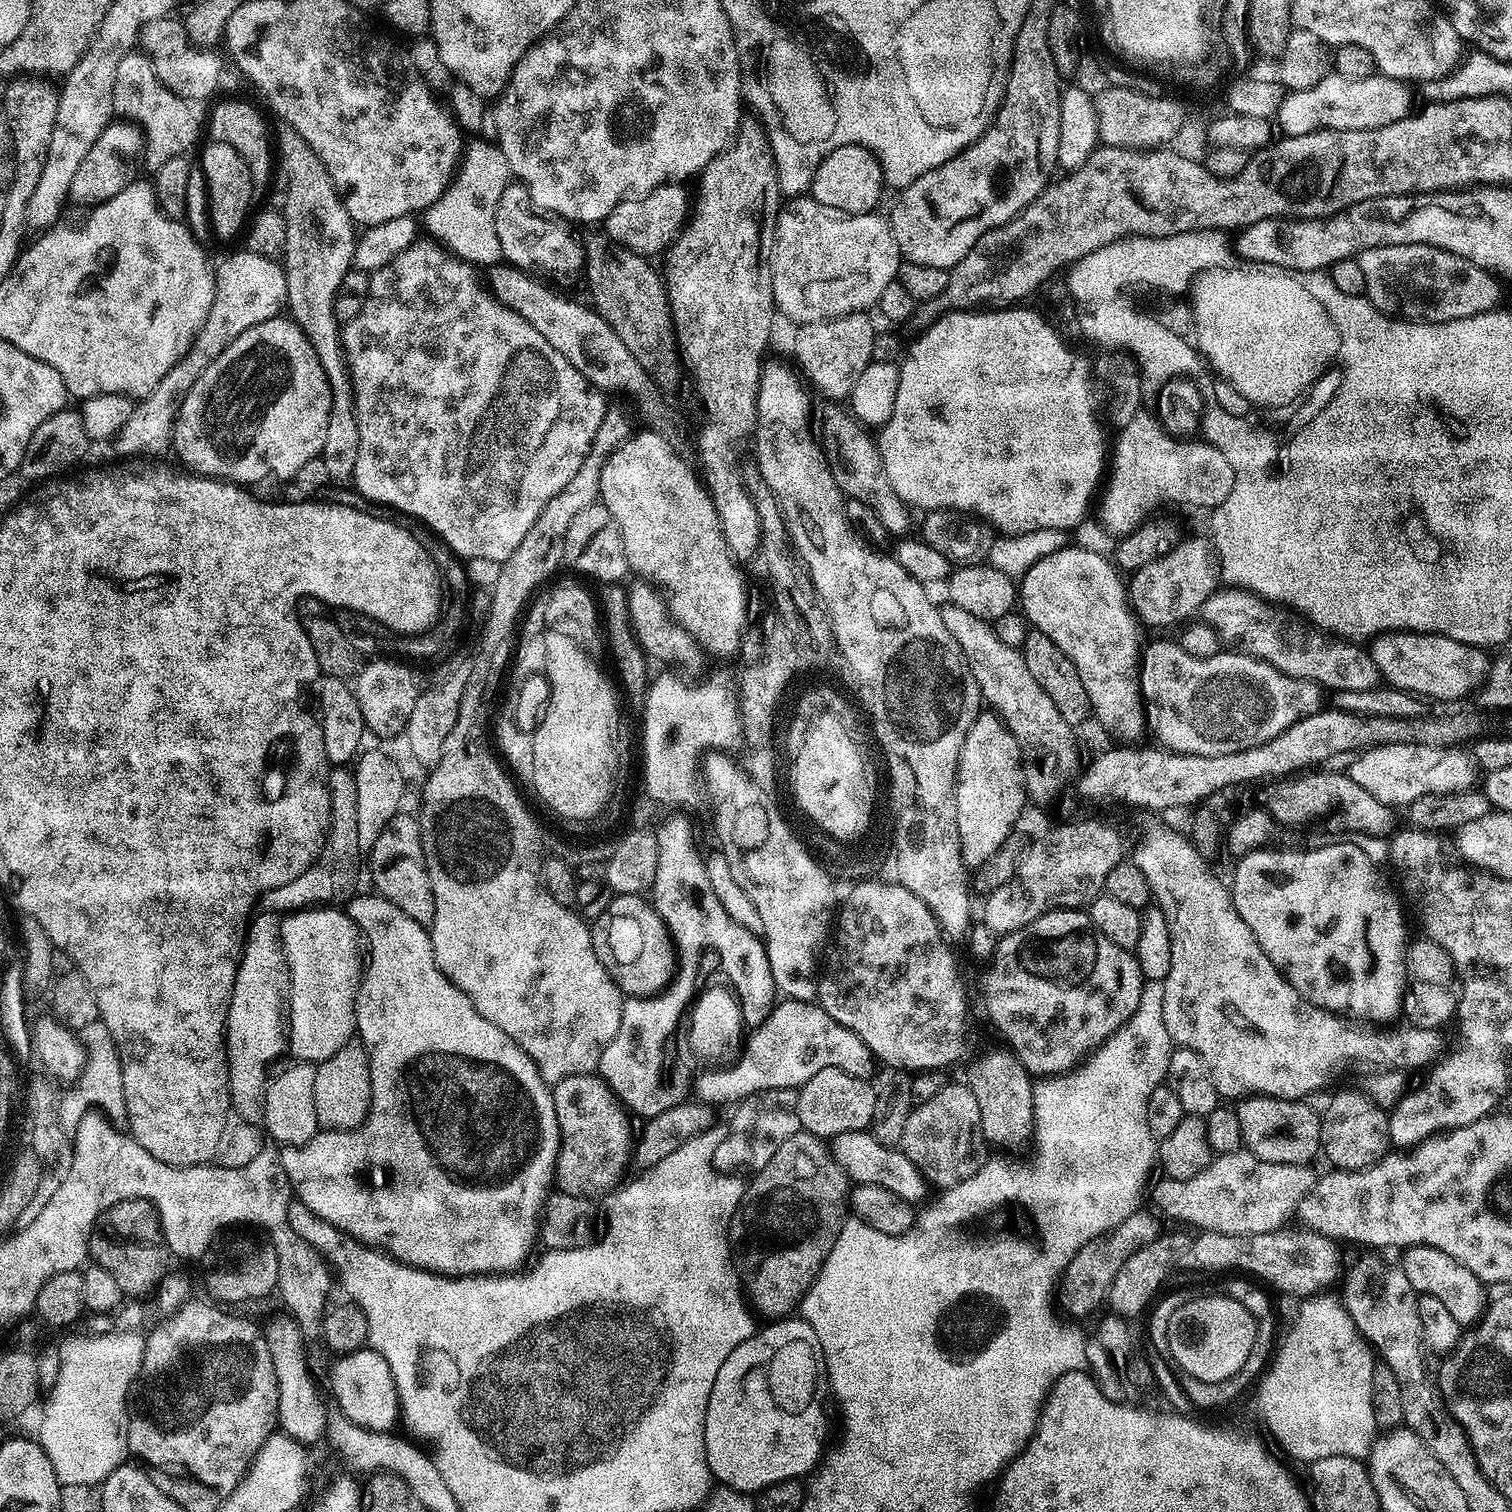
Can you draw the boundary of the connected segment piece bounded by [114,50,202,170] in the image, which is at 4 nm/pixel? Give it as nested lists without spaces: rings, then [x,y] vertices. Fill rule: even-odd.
[[[134,50],[122,58],[118,64],[118,74],[114,80],[114,112],[117,117],[131,120],[142,127],[146,137],[146,149],[143,163],[155,170],[162,162],[170,162],[170,158],[191,153],[196,139],[202,132],[202,120],[196,117],[191,103],[183,100],[174,90],[170,90],[158,78],[152,65],[152,59],[143,51]]]

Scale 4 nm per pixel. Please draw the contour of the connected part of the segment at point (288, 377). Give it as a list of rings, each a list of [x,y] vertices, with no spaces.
[[[281,314],[238,334],[238,338],[206,366],[206,374],[190,386],[190,394],[186,394],[178,410],[172,448],[185,469],[205,478],[227,480],[241,486],[249,486],[267,476],[288,482],[294,470],[319,456],[322,442],[326,442],[331,405],[332,395],[318,354],[314,354],[314,348],[296,321]]]

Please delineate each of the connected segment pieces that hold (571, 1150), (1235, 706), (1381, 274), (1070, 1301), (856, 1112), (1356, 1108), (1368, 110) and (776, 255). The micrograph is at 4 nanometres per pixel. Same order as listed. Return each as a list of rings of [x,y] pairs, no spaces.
[[[599,1075],[571,1076],[562,1078],[562,1082],[551,1085],[554,1098],[554,1114],[560,1127],[560,1149],[557,1152],[554,1184],[559,1191],[575,1196],[600,1198],[621,1183],[620,1175],[628,1162],[628,1147],[632,1140],[628,1135],[632,1128],[628,1125],[629,1115],[621,1108],[617,1098],[608,1089],[608,1085]]]
[[[1175,639],[1156,640],[1143,649],[1140,657],[1140,695],[1156,707],[1156,734],[1165,749],[1185,752],[1188,756],[1217,756],[1250,750],[1262,742],[1270,742],[1284,728],[1309,712],[1321,711],[1322,689],[1313,680],[1303,680],[1282,674],[1265,660],[1245,656],[1235,650],[1221,650],[1210,658],[1194,658],[1186,654]]]
[[[1395,244],[1368,248],[1360,253],[1358,259],[1362,266],[1362,275],[1366,277],[1364,295],[1383,316],[1421,324],[1441,324],[1490,312],[1499,305],[1496,303],[1500,300],[1501,281],[1491,271],[1458,254],[1450,254],[1429,244]]]
[[[1138,1210],[1132,1212],[1130,1218],[1126,1218],[1117,1228],[1086,1242],[1086,1246],[1082,1246],[1078,1250],[1078,1254],[1074,1254],[1070,1266],[1066,1266],[1064,1275],[1058,1281],[1059,1307],[1061,1304],[1072,1316],[1088,1316],[1100,1303],[1101,1305],[1105,1303],[1118,1270],[1122,1270],[1122,1262],[1126,1262],[1126,1258],[1130,1258],[1130,1254],[1134,1254],[1142,1246],[1154,1242],[1156,1237],[1161,1235],[1162,1228],[1159,1224],[1161,1221],[1141,1214],[1142,1212]]]
[[[840,1069],[821,1070],[798,1088],[800,1127],[812,1136],[831,1138],[847,1132],[863,1132],[872,1124],[876,1095],[871,1083]]]
[[[1367,1091],[1338,1093],[1322,1108],[1320,1147],[1323,1159],[1328,1159],[1333,1169],[1355,1170],[1370,1167],[1381,1160],[1390,1148],[1388,1112],[1374,1103]]]
[[[1329,74],[1318,82],[1318,86],[1310,86],[1306,90],[1289,91],[1276,111],[1275,123],[1280,123],[1284,136],[1301,136],[1311,132],[1319,132],[1321,128],[1330,130],[1366,130],[1378,126],[1390,126],[1390,122],[1398,122],[1406,118],[1414,108],[1412,92],[1405,81],[1395,80],[1389,76],[1375,75],[1354,82],[1350,78],[1342,78]]]
[[[811,196],[791,199],[776,217],[771,246],[771,284],[775,296],[782,298],[786,290],[800,290],[800,278],[806,278],[806,274],[872,274],[872,280],[897,279],[902,263],[900,247],[893,236],[891,221],[877,214],[839,214],[833,208],[822,206]]]

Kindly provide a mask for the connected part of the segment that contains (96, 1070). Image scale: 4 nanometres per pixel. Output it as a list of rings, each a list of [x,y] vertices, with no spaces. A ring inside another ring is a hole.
[[[98,1019],[90,1022],[90,1026],[86,1026],[82,1030],[82,1039],[84,1048],[89,1051],[94,1046],[94,1052],[88,1052],[88,1062],[84,1067],[83,1075],[79,1077],[76,1089],[73,1090],[70,1104],[64,1105],[63,1125],[69,1134],[76,1133],[82,1120],[89,1116],[93,1110],[113,1126],[123,1125],[128,1116],[122,1090],[120,1055],[110,1030],[106,1030],[106,1026]]]

